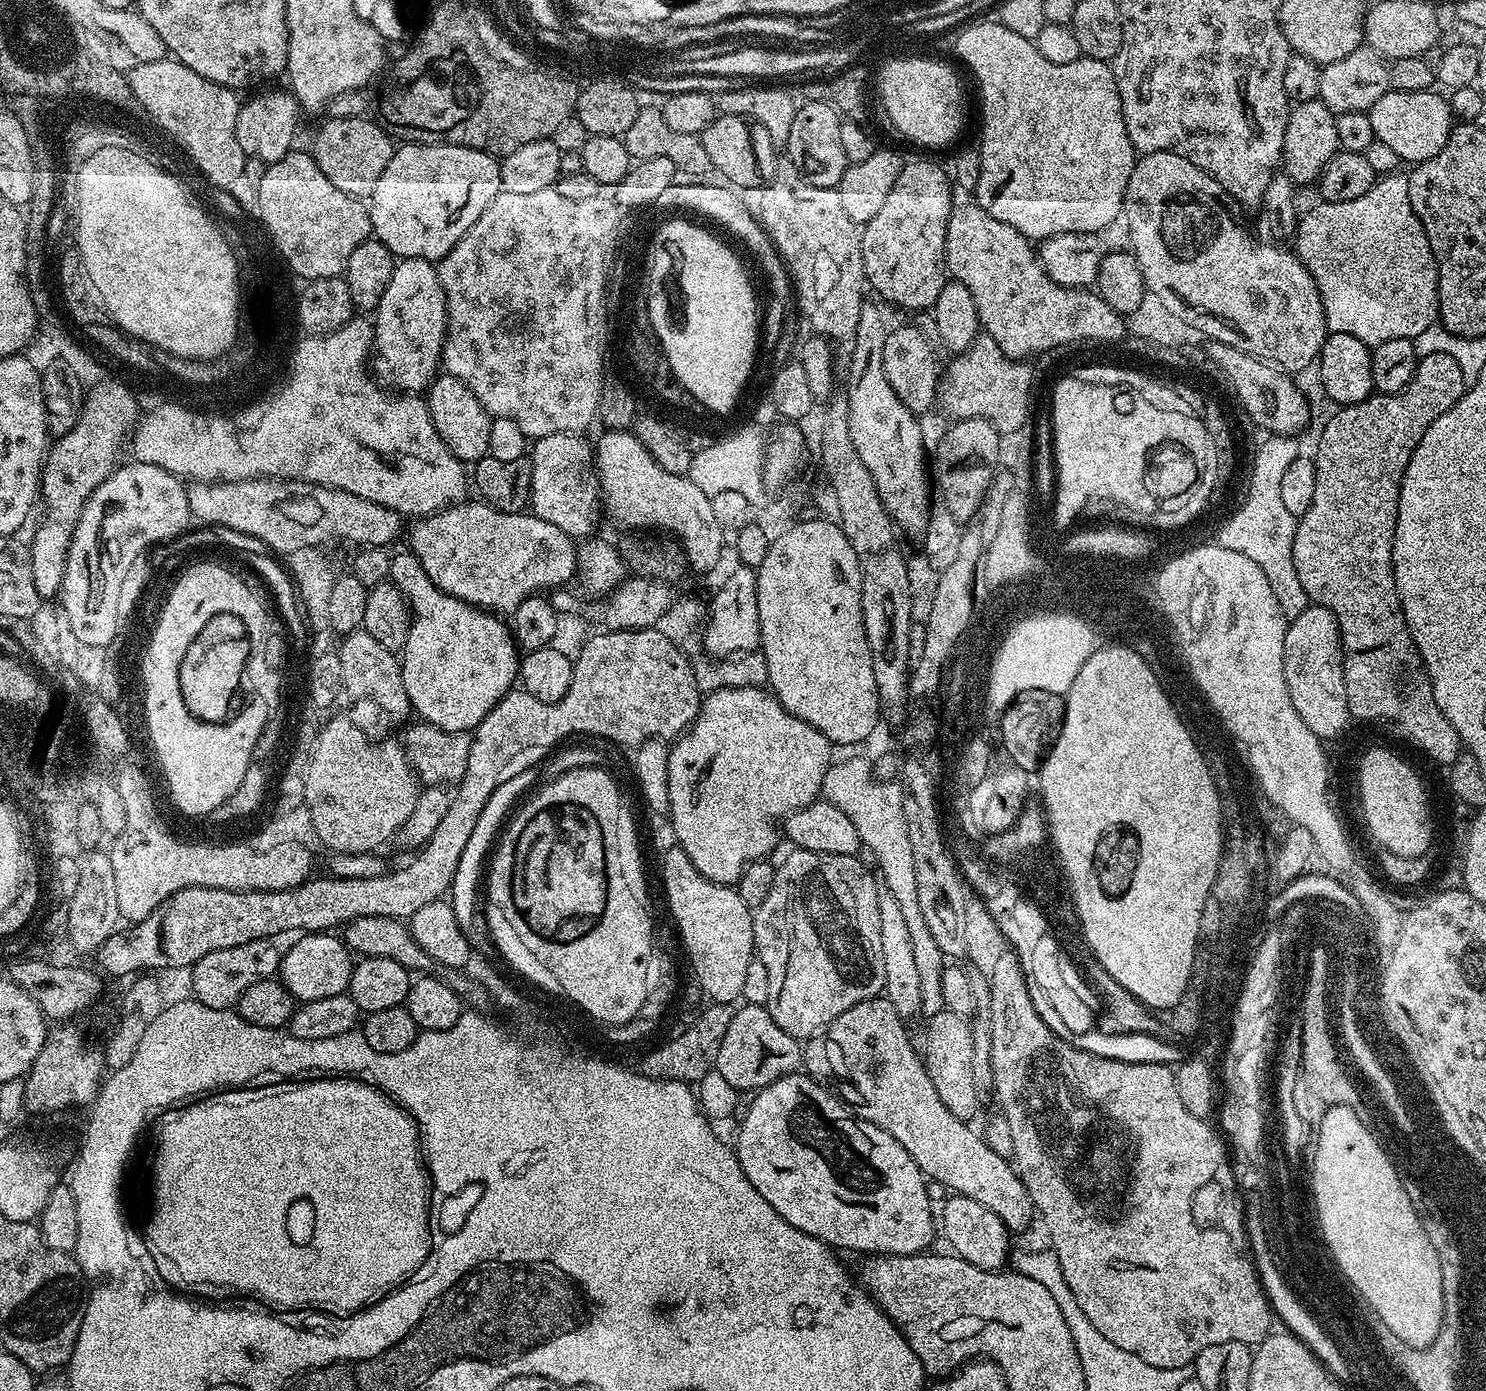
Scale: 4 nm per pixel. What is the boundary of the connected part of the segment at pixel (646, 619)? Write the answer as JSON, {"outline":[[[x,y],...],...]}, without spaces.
{"outline":[[[633,575],[619,584],[611,594],[601,595],[599,598],[588,598],[583,604],[578,597],[568,590],[556,590],[551,593],[550,599],[554,610],[561,616],[574,614],[581,616],[589,625],[600,630],[610,632],[633,632],[636,628],[654,628],[659,625],[659,618],[666,612],[674,601],[674,590],[671,583],[647,580],[644,577]]]}

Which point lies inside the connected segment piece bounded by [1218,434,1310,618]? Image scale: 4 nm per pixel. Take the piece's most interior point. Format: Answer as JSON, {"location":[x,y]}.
{"location":[1262,528]}

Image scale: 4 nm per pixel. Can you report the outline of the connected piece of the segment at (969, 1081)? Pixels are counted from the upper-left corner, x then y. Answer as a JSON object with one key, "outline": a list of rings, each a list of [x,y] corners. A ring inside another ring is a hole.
{"outline":[[[947,1010],[927,1017],[928,1029],[924,1032],[924,1048],[922,1044],[922,1059],[926,1066],[926,1074],[930,1074],[930,1082],[934,1082],[934,1091],[938,1098],[942,1098],[946,1110],[954,1114],[954,1118],[965,1122],[975,1121],[976,1111],[982,1104],[982,1097],[978,1094],[978,1086],[974,1086],[974,1038],[972,1037],[972,1025],[965,1017],[957,1012]]]}

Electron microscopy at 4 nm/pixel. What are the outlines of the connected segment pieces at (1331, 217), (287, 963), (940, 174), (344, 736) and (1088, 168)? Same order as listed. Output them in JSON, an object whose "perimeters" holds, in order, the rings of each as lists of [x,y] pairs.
{"perimeters":[[[[1381,175],[1362,198],[1350,198],[1350,202],[1316,202],[1305,216],[1303,213],[1299,217],[1294,251],[1318,286],[1329,332],[1354,334],[1358,342],[1375,346],[1390,342],[1390,338],[1415,341],[1422,330],[1437,323],[1440,295],[1436,260],[1426,230],[1422,230],[1418,214],[1414,214],[1414,206],[1410,206],[1407,175]]],[[[304,934],[283,953],[278,979],[298,1002],[347,993],[352,977],[353,953],[336,934]]],[[[911,160],[905,163],[898,174],[898,182],[886,198],[885,204],[879,208],[878,214],[863,225],[862,266],[864,278],[869,289],[872,288],[884,300],[897,304],[900,308],[909,308],[912,312],[931,309],[938,298],[938,293],[946,283],[946,265],[944,263],[944,243],[946,242],[946,226],[954,207],[954,184],[949,173],[943,172],[932,160]]],[[[336,716],[323,729],[319,729],[316,737],[315,748],[312,751],[312,756],[309,758],[308,769],[305,772],[305,792],[303,807],[310,810],[310,822],[314,822],[314,830],[318,834],[321,845],[325,849],[332,848],[333,853],[337,852],[375,852],[388,839],[395,837],[400,831],[400,827],[410,818],[410,814],[414,814],[414,806],[418,802],[422,785],[417,777],[416,769],[413,768],[412,763],[408,760],[408,754],[404,751],[399,743],[396,744],[392,740],[384,740],[381,744],[371,744],[368,741],[368,736],[355,724],[352,720],[347,720],[344,716]]],[[[980,18],[975,22],[965,23],[963,27],[955,33],[955,36],[956,52],[964,59],[965,66],[972,68],[973,74],[976,75],[976,84],[980,87],[980,142],[978,142],[978,149],[981,154],[981,166],[980,173],[978,174],[978,184],[974,191],[974,203],[982,210],[986,210],[986,214],[990,214],[990,218],[998,218],[998,222],[1006,222],[1006,226],[1014,226],[1014,230],[1018,230],[1022,235],[1028,237],[1028,239],[1033,242],[1041,242],[1050,238],[1052,235],[1070,234],[1071,232],[1094,232],[1100,234],[1103,233],[1103,228],[1108,228],[1116,219],[1121,219],[1124,210],[1126,182],[1130,182],[1130,174],[1136,165],[1138,153],[1136,149],[1132,147],[1130,134],[1126,134],[1126,122],[1122,114],[1122,98],[1118,94],[1118,82],[1114,82],[1114,74],[1112,73],[1111,67],[1103,60],[1090,60],[1087,58],[1081,58],[1074,62],[1066,62],[1066,66],[1058,66],[1058,62],[1049,62],[1046,58],[1042,58],[1042,54],[1038,54],[1038,50],[1033,41],[1022,38],[1022,34],[1014,34],[1014,30],[1006,30],[1006,26],[997,24],[995,19],[992,18]]]]}

